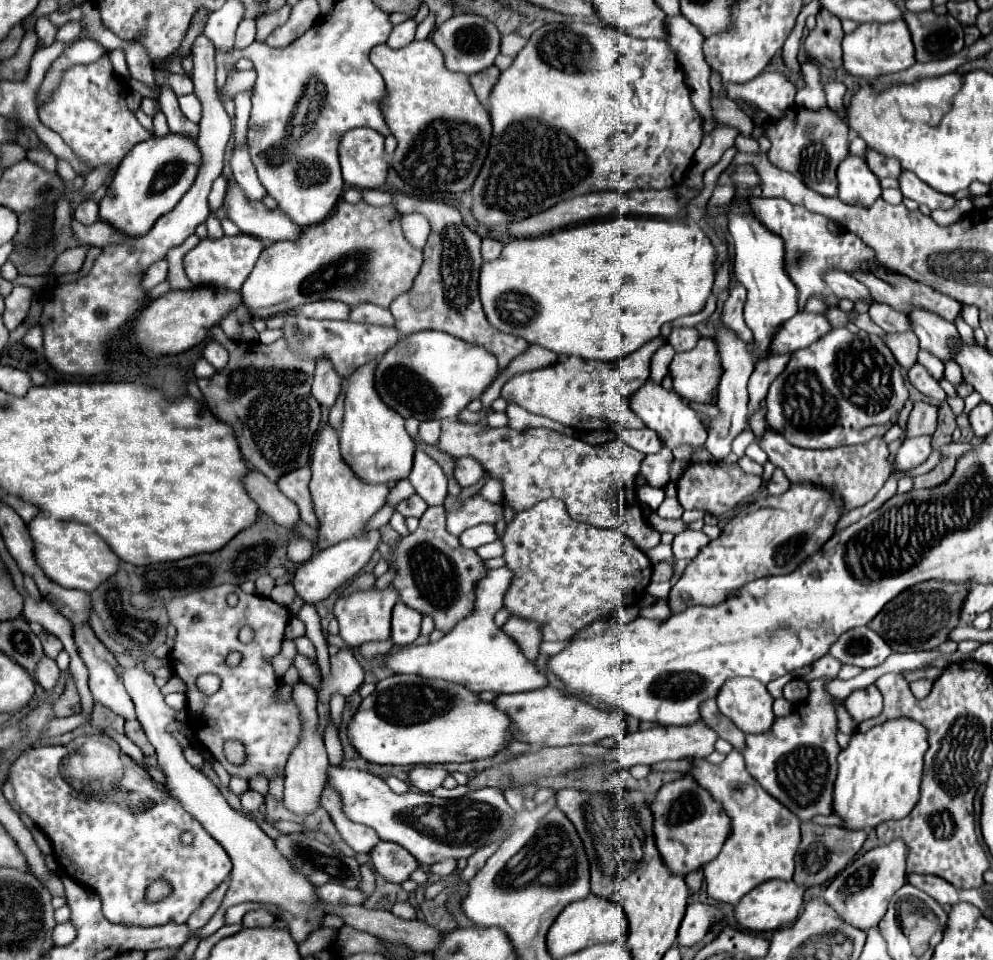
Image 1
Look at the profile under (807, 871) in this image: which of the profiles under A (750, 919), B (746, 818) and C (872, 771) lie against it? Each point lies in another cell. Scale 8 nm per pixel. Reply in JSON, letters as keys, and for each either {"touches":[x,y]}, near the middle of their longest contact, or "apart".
{"A":{"touches":[798,884]},"B":{"touches":[796,850]},"C":{"touches":[852,831]}}

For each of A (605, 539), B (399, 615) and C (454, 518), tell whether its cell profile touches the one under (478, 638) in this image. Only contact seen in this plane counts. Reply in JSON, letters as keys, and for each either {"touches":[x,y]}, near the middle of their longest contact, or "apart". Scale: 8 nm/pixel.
{"A":{"touches":[510,584]},"B":{"touches":[406,646]},"C":"apart"}

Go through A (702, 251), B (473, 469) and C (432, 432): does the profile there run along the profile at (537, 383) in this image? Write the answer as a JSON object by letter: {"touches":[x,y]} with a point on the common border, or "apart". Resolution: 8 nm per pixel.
{"A":{"touches":[612,360]},"B":"apart","C":"apart"}

